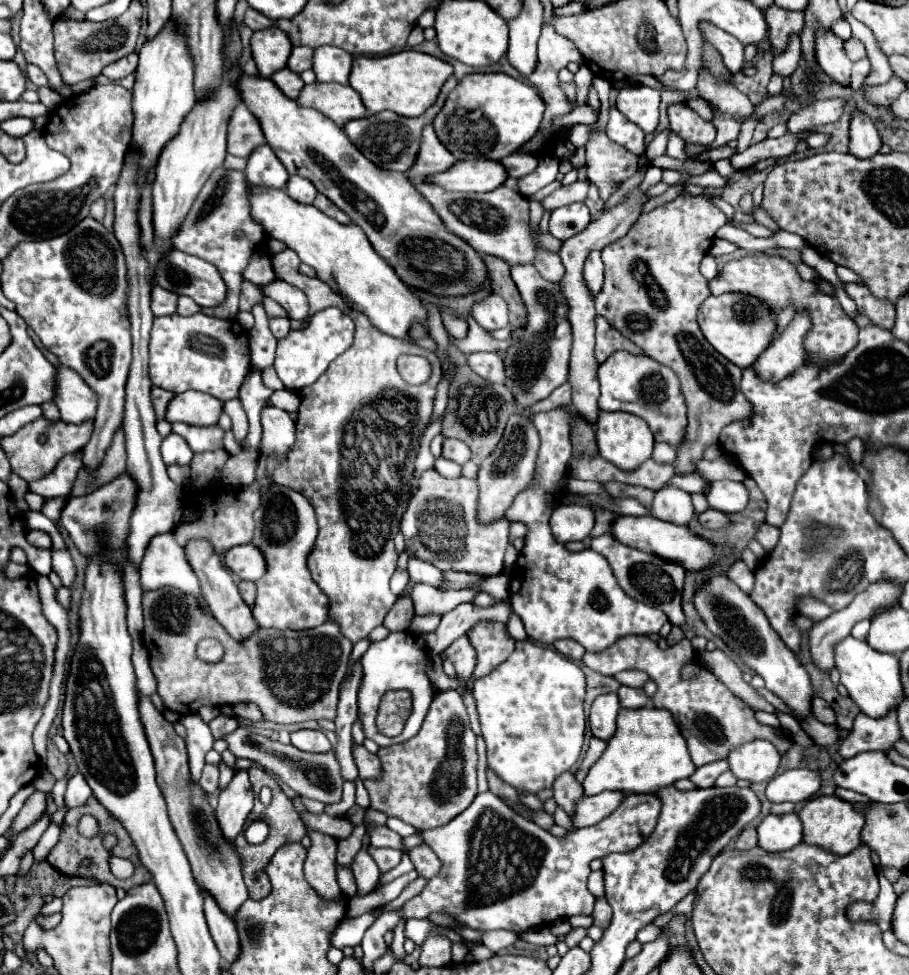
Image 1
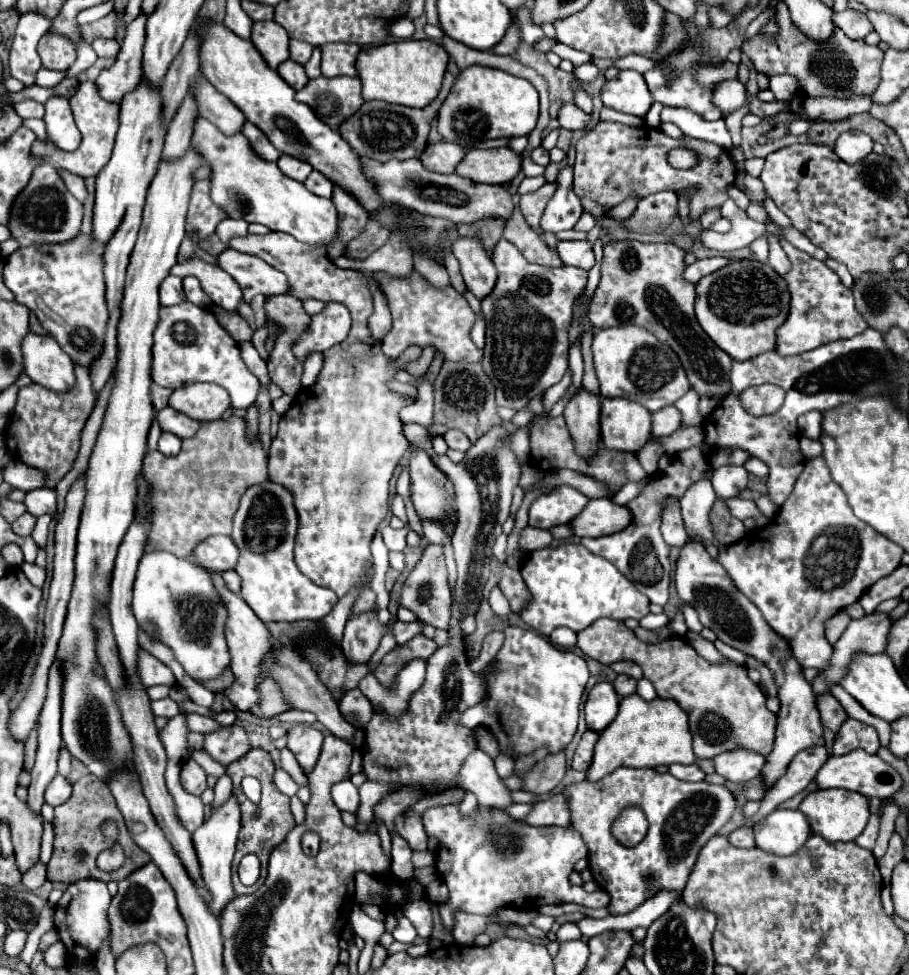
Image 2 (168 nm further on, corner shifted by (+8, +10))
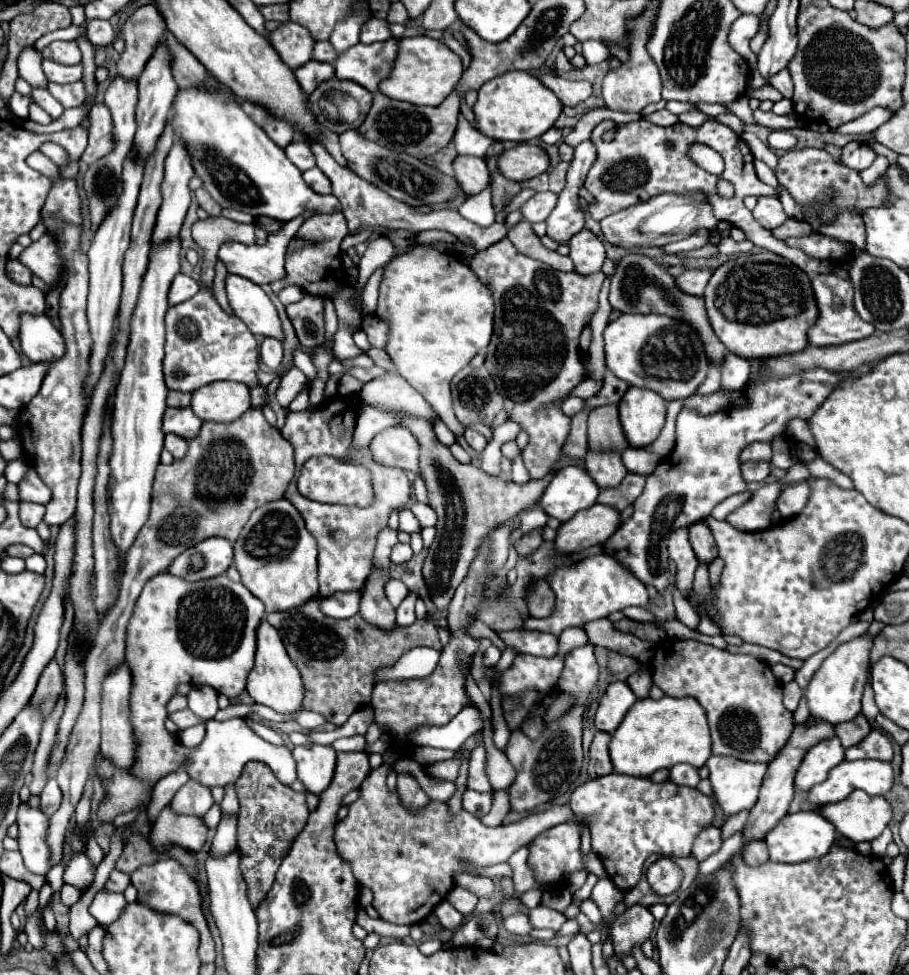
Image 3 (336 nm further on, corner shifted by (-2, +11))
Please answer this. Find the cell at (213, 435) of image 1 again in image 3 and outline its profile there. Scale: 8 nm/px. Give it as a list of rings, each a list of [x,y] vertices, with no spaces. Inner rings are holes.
[[[166,407],[164,419],[162,419],[162,431],[164,433],[174,433],[178,437],[194,439],[202,427],[202,419],[194,415],[194,411],[188,409],[176,409],[176,407]]]

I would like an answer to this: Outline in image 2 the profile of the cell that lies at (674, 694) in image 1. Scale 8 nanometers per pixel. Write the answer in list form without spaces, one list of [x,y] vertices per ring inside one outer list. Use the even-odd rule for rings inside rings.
[[[600,618],[592,626],[588,626],[588,630],[580,632],[578,634],[578,648],[588,658],[598,660],[600,664],[614,664],[616,660],[638,662],[644,670],[644,678],[648,678],[654,684],[656,694],[660,698],[676,700],[678,706],[688,712],[696,758],[714,758],[714,756],[718,756],[726,750],[734,750],[734,748],[756,750],[764,756],[768,752],[772,752],[774,732],[776,732],[776,716],[766,708],[764,692],[760,690],[760,686],[756,682],[752,682],[746,676],[744,666],[740,666],[736,662],[730,662],[726,666],[714,666],[714,664],[706,662],[702,656],[698,656],[698,652],[684,638],[668,638],[660,644],[646,644],[646,642],[638,640],[636,634],[624,622],[612,620],[612,618]]]

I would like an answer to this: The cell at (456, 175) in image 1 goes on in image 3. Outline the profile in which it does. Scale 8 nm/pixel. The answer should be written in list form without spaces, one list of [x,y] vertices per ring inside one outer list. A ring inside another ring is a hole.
[[[516,145],[504,151],[498,159],[498,169],[504,177],[512,181],[528,181],[540,173],[546,173],[550,167],[550,157],[542,147],[536,145]]]

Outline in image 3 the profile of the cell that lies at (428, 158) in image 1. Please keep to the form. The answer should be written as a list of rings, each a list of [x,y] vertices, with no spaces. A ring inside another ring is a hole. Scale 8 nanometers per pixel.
[[[458,155],[454,159],[454,173],[466,195],[476,195],[484,191],[490,183],[490,171],[484,159]]]

